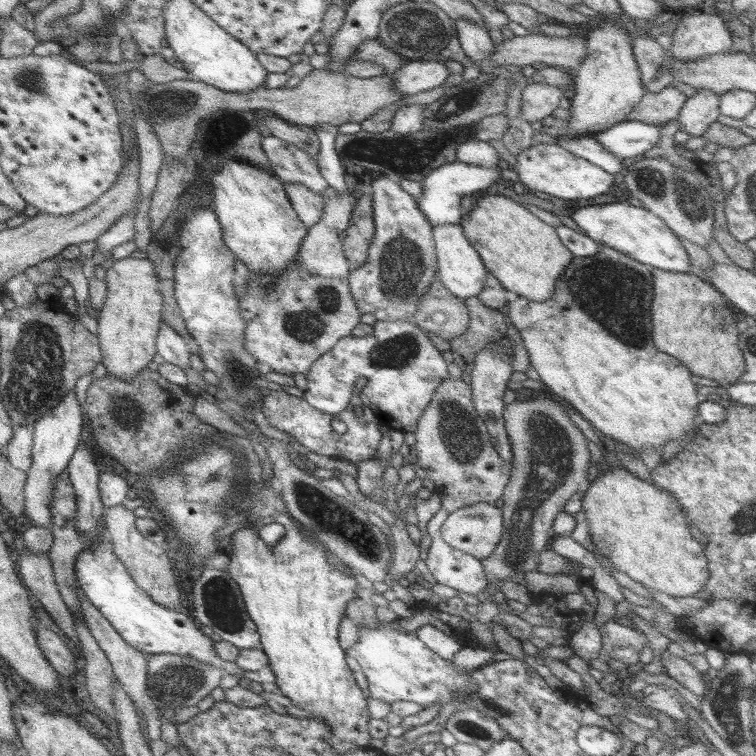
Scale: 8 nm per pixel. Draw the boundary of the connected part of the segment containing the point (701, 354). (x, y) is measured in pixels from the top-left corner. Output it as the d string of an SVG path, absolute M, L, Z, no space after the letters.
M652 269L652 340L660 352L674 357L696 376L716 380L720 390L738 383L745 371L736 323L743 317L714 285L692 273Z

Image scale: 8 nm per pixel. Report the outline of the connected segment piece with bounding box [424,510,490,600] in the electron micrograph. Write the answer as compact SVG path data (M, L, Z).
M440 510L437 514L428 521L428 532L432 537L432 543L428 550L428 558L424 562L428 566L428 570L431 572L432 576L436 579L437 584L442 586L450 586L458 592L466 592L466 594L472 594L472 596L477 596L480 600L484 599L482 590L489 587L488 580L484 576L484 570L482 570L482 561L474 559L474 556L470 556L465 552L456 550L452 548L441 535L441 526L444 524L445 520L448 518L448 512Z

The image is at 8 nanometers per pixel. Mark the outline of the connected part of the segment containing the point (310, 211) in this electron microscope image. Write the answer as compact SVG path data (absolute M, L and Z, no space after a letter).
M287 184L285 185L285 191L289 196L292 208L303 222L302 224L306 226L306 230L312 228L322 216L325 205L323 196L309 191L301 184Z

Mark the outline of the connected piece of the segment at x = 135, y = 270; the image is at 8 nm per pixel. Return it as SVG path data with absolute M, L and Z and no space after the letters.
M125 257L116 259L113 266L106 269L107 295L99 312L98 334L101 346L101 362L107 373L119 379L131 379L145 370L156 354L155 340L160 330L164 297L159 289L159 278L154 264L146 257Z

